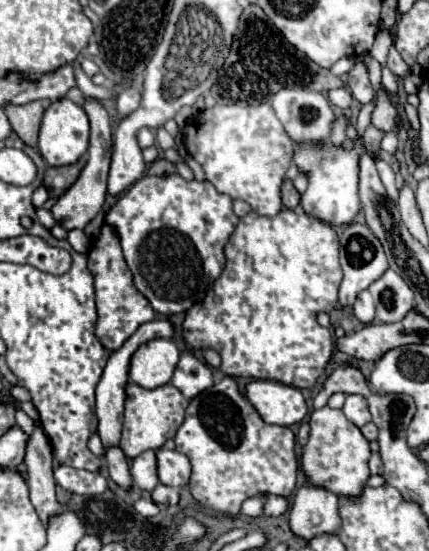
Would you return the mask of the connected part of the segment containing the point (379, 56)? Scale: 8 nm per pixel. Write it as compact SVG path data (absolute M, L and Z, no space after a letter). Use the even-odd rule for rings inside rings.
M381 32L381 34L377 34L377 40L375 40L375 44L373 44L373 48L371 48L371 54L373 54L373 58L381 64L381 66L385 66L385 60L387 60L387 50L389 50L389 46L393 44L393 40L391 40L391 32Z

